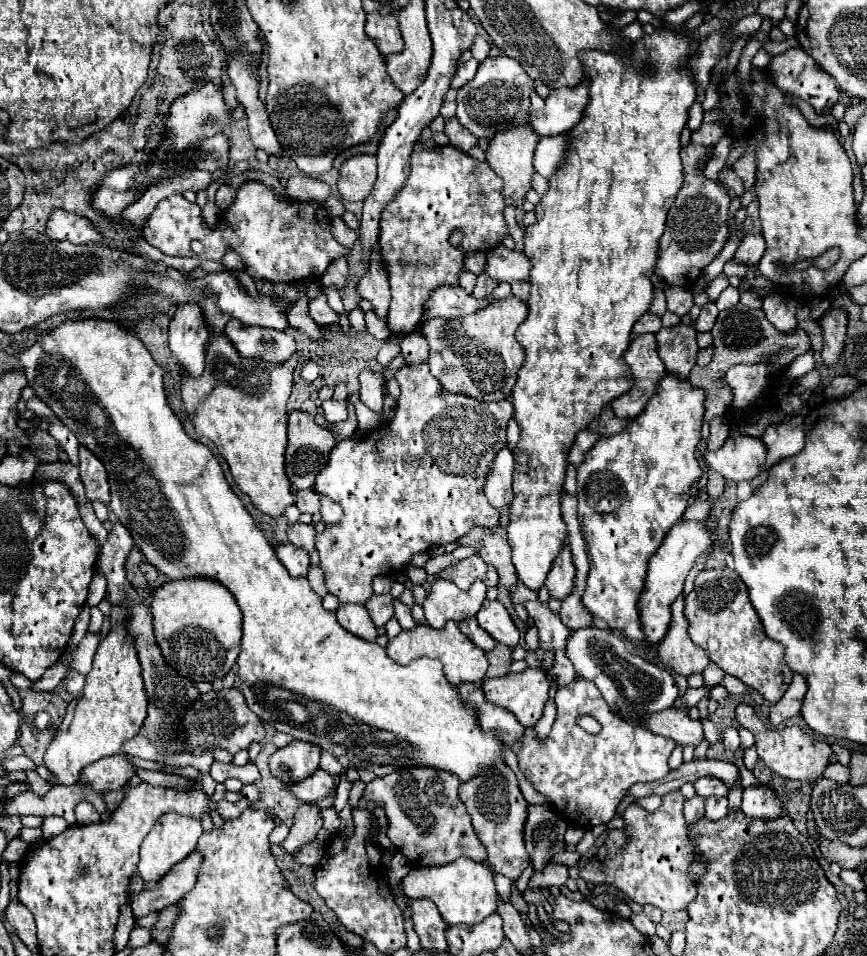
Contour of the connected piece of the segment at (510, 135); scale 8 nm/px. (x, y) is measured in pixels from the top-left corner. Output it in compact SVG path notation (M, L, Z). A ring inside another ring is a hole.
M515 127L509 131L501 131L501 135L495 135L489 141L489 149L487 149L487 163L489 167L503 177L505 185L503 185L503 195L511 197L515 201L525 199L527 191L531 189L531 179L535 175L535 167L533 167L533 155L535 155L535 147L539 143L539 135L533 131L533 127Z

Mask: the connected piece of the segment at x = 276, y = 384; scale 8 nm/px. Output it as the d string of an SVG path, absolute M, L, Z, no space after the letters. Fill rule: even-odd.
M221 335L221 339L211 337L207 341L205 363L207 365L205 365L201 379L189 379L187 375L181 377L181 397L183 397L185 409L195 409L191 413L195 431L201 437L209 437L217 445L221 457L225 457L225 461L229 463L235 483L253 501L253 505L261 513L273 519L279 519L289 505L295 505L293 487L285 473L285 449L287 449L285 403L291 393L291 373L297 366L298 355L294 354L283 365L265 363L263 359L257 359L257 357L243 359L241 355L237 355L237 349L229 343L229 339Z

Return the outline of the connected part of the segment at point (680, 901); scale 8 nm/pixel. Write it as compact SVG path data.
M673 791L671 795L663 797L663 803L655 813L647 813L639 805L629 805L623 811L625 829L615 829L607 837L605 863L601 865L595 857L589 857L587 867L581 871L581 877L595 885L615 885L639 905L651 903L663 911L685 909L695 899L697 887L687 875L687 867L693 857L687 843L683 801L685 797L681 795L681 791Z

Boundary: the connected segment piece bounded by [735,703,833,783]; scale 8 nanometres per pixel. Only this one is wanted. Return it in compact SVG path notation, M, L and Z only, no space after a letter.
M745 703L737 705L735 717L737 717L741 727L749 727L753 731L753 735L755 735L755 749L757 749L759 757L777 775L787 777L787 779L799 779L799 781L815 783L815 779L819 779L823 775L825 767L829 765L829 757L833 753L831 747L825 741L813 739L811 735L803 733L801 727L791 725L791 727L781 727L781 729L767 729L767 727L763 727L761 719L755 715L753 707L749 707Z

